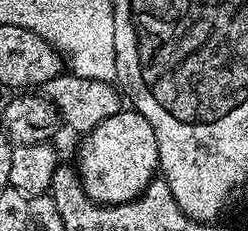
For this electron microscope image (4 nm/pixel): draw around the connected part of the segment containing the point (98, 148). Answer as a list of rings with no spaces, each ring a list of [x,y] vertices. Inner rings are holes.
[[[122,109],[84,136],[75,166],[83,189],[95,203],[126,203],[139,197],[159,171],[155,129],[139,112]]]

